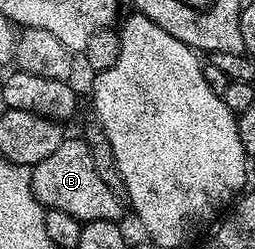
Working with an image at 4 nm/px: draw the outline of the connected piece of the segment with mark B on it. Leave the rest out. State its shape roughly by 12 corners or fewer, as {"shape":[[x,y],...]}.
{"shape":[[81,136],[32,167],[46,210],[82,224],[117,222],[123,202],[103,184]]}

